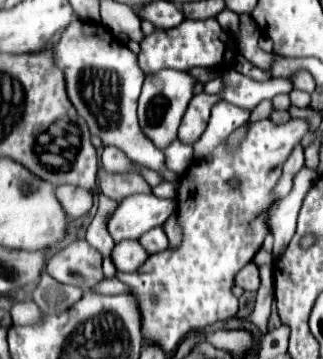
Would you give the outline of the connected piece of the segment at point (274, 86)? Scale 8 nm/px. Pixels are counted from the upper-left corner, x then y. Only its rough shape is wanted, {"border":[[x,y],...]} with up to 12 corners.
{"border":[[225,70],[221,96],[233,106],[253,110],[261,100],[289,94],[291,82],[255,82]]}

